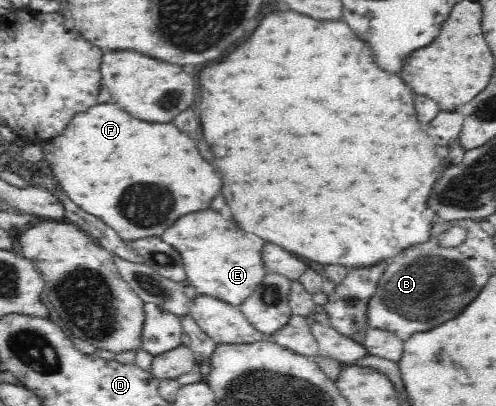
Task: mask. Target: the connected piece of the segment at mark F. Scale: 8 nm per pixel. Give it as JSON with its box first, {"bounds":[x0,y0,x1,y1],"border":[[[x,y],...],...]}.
{"bounds":[41,104,221,240],"border":[[[113,104],[93,106],[87,112],[77,114],[59,138],[51,140],[49,144],[41,144],[41,147],[49,173],[57,182],[65,184],[63,188],[71,196],[71,201],[91,216],[108,224],[122,240],[147,236],[160,238],[165,228],[171,226],[177,218],[191,212],[207,210],[221,190],[221,174],[199,154],[193,138],[171,124],[133,118]]]}

